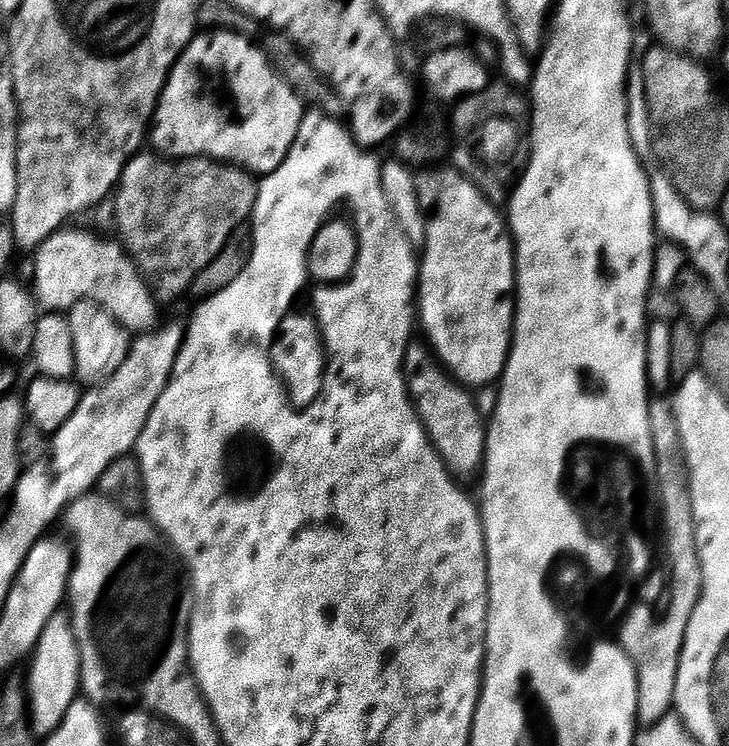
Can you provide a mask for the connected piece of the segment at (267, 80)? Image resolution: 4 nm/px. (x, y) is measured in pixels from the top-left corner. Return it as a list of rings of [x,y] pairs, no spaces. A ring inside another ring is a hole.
[[[208,30],[203,34],[192,37],[184,53],[178,57],[172,71],[168,74],[168,81],[164,87],[164,93],[160,96],[160,105],[156,108],[155,117],[150,125],[150,144],[153,144],[157,153],[168,158],[207,158],[218,160],[226,164],[234,164],[237,168],[244,169],[245,172],[255,174],[263,178],[268,176],[282,162],[286,162],[286,154],[290,154],[290,146],[294,146],[294,138],[298,138],[298,130],[304,121],[306,104],[301,96],[284,81],[276,72],[276,68],[267,56],[264,55],[263,47],[252,45],[253,41],[247,36],[239,36],[237,32],[222,32],[219,30]]]

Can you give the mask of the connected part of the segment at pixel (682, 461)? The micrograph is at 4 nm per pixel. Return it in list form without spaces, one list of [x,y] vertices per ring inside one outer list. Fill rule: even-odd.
[[[653,399],[648,406],[648,413],[650,414],[650,434],[652,435],[652,441],[654,442],[654,458],[656,459],[656,472],[657,472],[657,490],[660,495],[660,511],[662,513],[662,539],[666,545],[666,551],[668,554],[668,567],[670,569],[670,595],[667,597],[668,609],[664,612],[664,617],[661,620],[656,620],[656,616],[651,607],[648,606],[634,606],[630,612],[631,619],[626,619],[620,626],[619,631],[619,644],[624,648],[629,658],[636,663],[636,677],[638,678],[638,710],[636,711],[637,717],[645,725],[657,724],[663,716],[669,715],[673,711],[674,705],[672,699],[674,698],[674,682],[678,682],[678,662],[680,661],[680,655],[682,654],[682,646],[684,645],[684,635],[686,634],[686,626],[690,622],[690,614],[694,614],[694,606],[698,606],[698,598],[702,594],[702,570],[700,569],[700,555],[698,554],[698,546],[696,545],[696,527],[694,526],[694,506],[692,505],[692,491],[690,490],[690,482],[688,481],[688,463],[686,462],[686,454],[684,453],[684,447],[682,446],[682,438],[678,434],[678,422],[676,421],[676,409],[671,403],[668,404],[664,400]]]

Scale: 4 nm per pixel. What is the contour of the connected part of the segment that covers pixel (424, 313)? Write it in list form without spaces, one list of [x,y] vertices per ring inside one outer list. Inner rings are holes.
[[[428,166],[424,173],[416,176],[416,189],[418,190],[418,202],[424,211],[427,220],[426,238],[422,245],[422,255],[418,260],[418,324],[424,327],[427,343],[430,345],[435,357],[444,365],[445,369],[459,383],[472,390],[479,390],[495,385],[504,374],[504,367],[508,361],[508,355],[512,349],[512,328],[516,325],[516,298],[513,293],[516,290],[516,250],[512,242],[512,233],[502,215],[501,209],[492,204],[468,181],[455,167],[440,168],[444,166]]]

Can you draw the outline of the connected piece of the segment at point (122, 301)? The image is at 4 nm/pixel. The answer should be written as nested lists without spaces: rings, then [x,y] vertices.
[[[65,226],[36,249],[34,295],[41,309],[60,314],[80,300],[105,308],[129,333],[143,334],[161,323],[158,301],[139,268],[132,263],[119,243],[111,244],[92,232]]]

